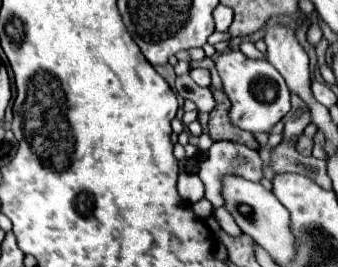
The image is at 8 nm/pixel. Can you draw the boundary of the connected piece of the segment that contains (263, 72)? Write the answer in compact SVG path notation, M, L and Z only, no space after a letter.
M240 50L222 52L216 58L216 70L222 78L222 90L232 102L230 120L234 126L258 134L268 132L276 122L280 122L290 110L290 92L278 70L266 60L250 60Z

